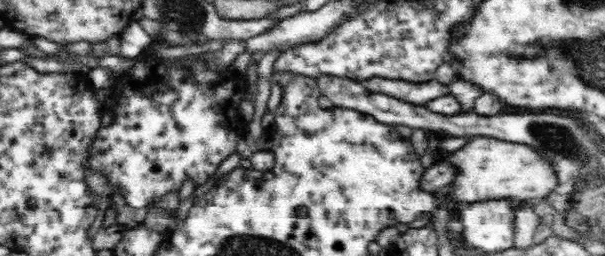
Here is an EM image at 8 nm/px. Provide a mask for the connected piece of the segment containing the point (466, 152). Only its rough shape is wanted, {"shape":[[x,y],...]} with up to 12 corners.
{"shape":[[472,136],[454,199],[533,203],[565,190],[526,144]]}

